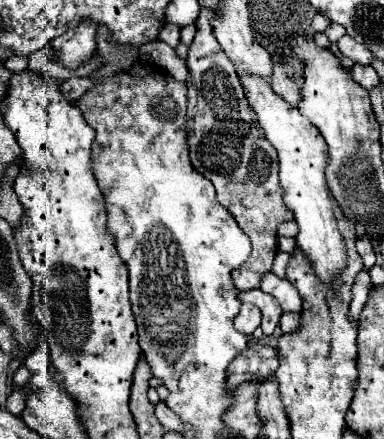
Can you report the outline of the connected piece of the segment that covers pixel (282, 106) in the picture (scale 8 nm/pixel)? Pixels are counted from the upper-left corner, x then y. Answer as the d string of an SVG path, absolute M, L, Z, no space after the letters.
M238 72L244 94L248 98L250 108L258 114L258 122L264 128L266 140L276 148L280 158L280 184L284 188L284 202L294 212L294 220L298 222L298 236L296 242L302 248L302 252L310 258L312 268L316 270L318 278L330 286L338 288L338 274L346 266L346 246L344 238L340 236L336 228L336 220L330 206L328 196L328 184L326 184L326 142L320 136L318 128L310 124L310 120L304 120L304 116L298 112L298 108L292 108L276 96L270 84L264 84L260 76L248 76L248 72Z

